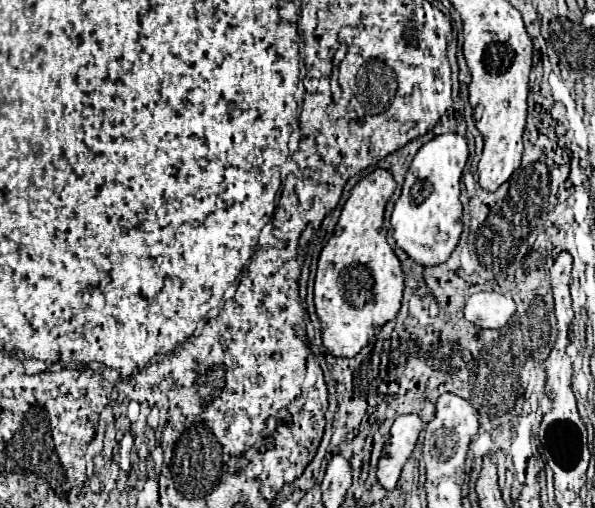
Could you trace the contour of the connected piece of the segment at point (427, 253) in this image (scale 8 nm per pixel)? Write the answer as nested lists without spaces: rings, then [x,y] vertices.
[[[452,132],[452,134],[440,134],[430,142],[426,142],[416,152],[410,164],[410,170],[402,186],[402,194],[392,210],[392,228],[396,244],[422,266],[436,266],[446,262],[458,244],[458,238],[462,234],[462,204],[458,196],[460,196],[460,176],[466,166],[466,160],[468,160],[468,140],[462,134]]]

